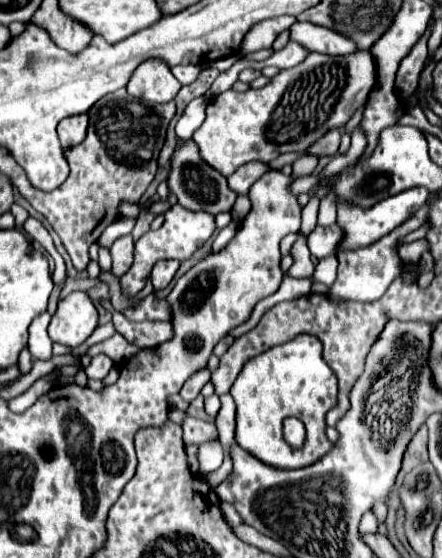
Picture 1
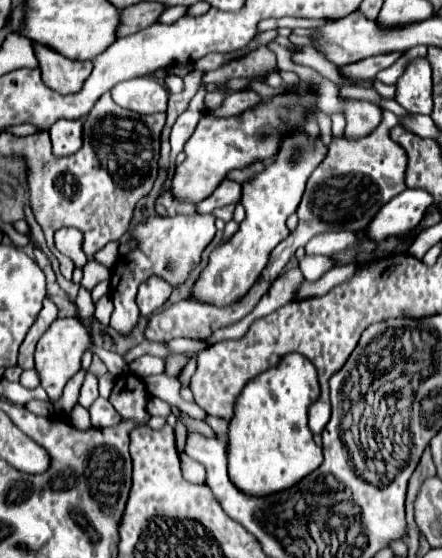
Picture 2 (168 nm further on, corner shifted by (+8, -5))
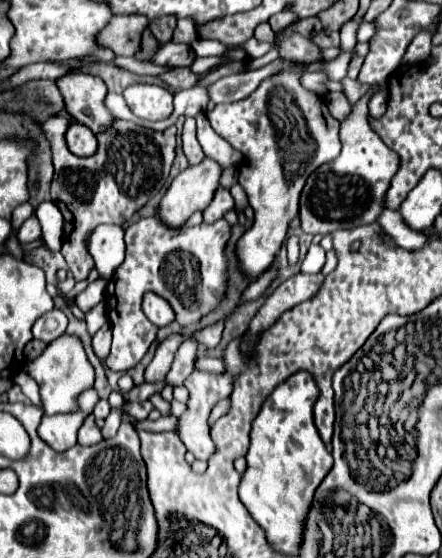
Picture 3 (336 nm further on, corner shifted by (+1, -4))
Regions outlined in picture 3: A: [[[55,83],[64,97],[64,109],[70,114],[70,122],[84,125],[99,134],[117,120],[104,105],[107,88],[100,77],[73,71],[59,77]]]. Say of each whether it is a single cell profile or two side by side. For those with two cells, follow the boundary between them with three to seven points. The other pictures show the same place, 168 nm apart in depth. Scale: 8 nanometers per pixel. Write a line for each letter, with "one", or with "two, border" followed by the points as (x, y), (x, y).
A: one

